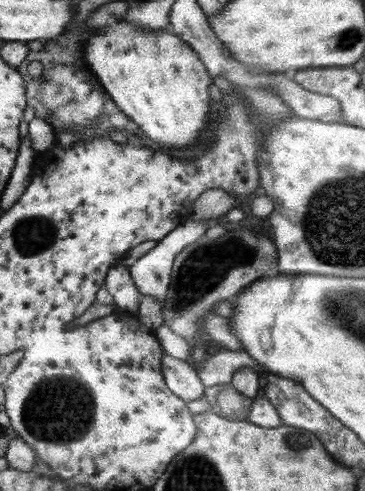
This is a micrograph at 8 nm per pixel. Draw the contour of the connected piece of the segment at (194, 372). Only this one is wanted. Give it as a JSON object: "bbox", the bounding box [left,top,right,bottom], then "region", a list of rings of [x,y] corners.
{"bbox":[161,349,205,402],"region":[[[162,349],[161,367],[165,383],[182,401],[192,402],[204,396],[205,386],[198,374],[198,367],[191,361],[183,361]]]}

